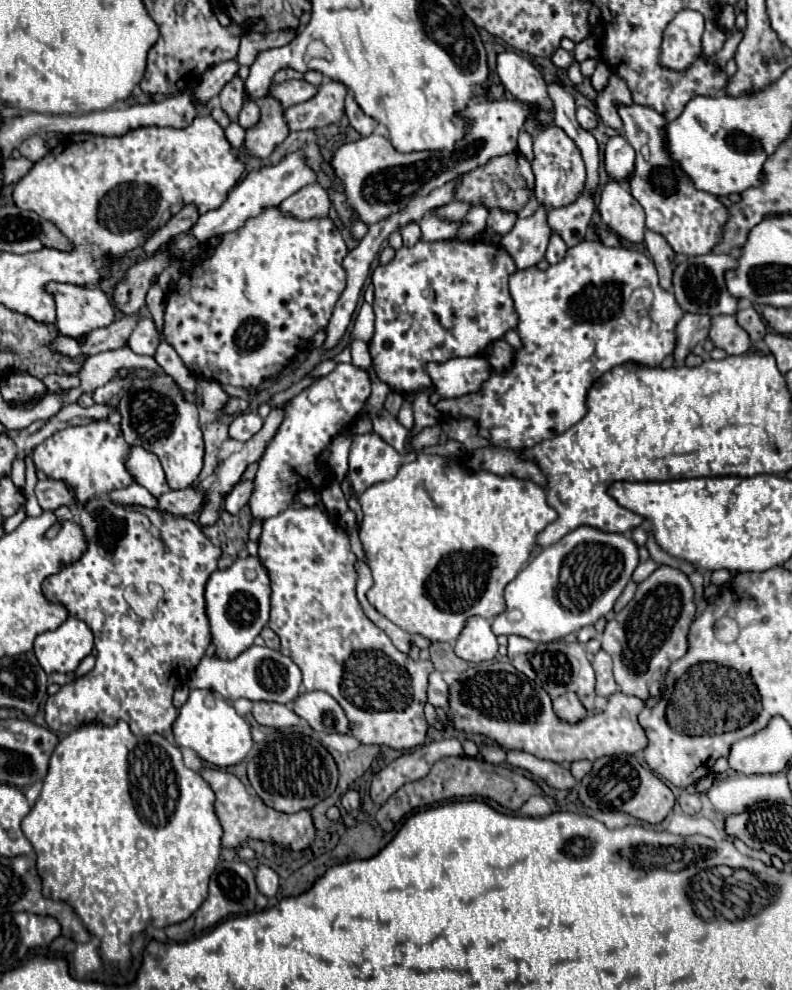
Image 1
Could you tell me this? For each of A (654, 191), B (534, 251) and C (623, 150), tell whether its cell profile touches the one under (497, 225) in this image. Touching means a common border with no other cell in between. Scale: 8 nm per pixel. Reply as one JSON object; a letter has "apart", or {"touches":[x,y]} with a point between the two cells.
{"A":"apart","B":{"touches":[511,228]},"C":"apart"}

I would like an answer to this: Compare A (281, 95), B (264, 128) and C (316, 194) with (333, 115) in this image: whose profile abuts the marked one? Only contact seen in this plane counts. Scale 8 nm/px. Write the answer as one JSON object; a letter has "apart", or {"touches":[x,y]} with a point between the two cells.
{"A":{"touches":[302,102]},"B":{"touches":[284,121]},"C":"apart"}

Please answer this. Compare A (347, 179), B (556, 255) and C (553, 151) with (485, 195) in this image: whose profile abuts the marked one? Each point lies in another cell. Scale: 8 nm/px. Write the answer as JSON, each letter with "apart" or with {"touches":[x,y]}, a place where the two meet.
{"A":{"touches":[485,162]},"B":"apart","C":{"touches":[534,177]}}

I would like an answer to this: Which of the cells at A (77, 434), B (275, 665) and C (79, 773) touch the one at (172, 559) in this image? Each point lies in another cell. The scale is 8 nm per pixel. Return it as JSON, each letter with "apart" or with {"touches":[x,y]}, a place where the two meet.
{"A":{"touches":[91,498]},"B":{"touches":[192,669]},"C":{"touches":[115,724]}}

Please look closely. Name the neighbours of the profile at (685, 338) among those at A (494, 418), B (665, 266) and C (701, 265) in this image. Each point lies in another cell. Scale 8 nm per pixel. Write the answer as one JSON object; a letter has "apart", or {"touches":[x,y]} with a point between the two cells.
{"A":{"touches":[674,334]},"B":"apart","C":{"touches":[698,314]}}

